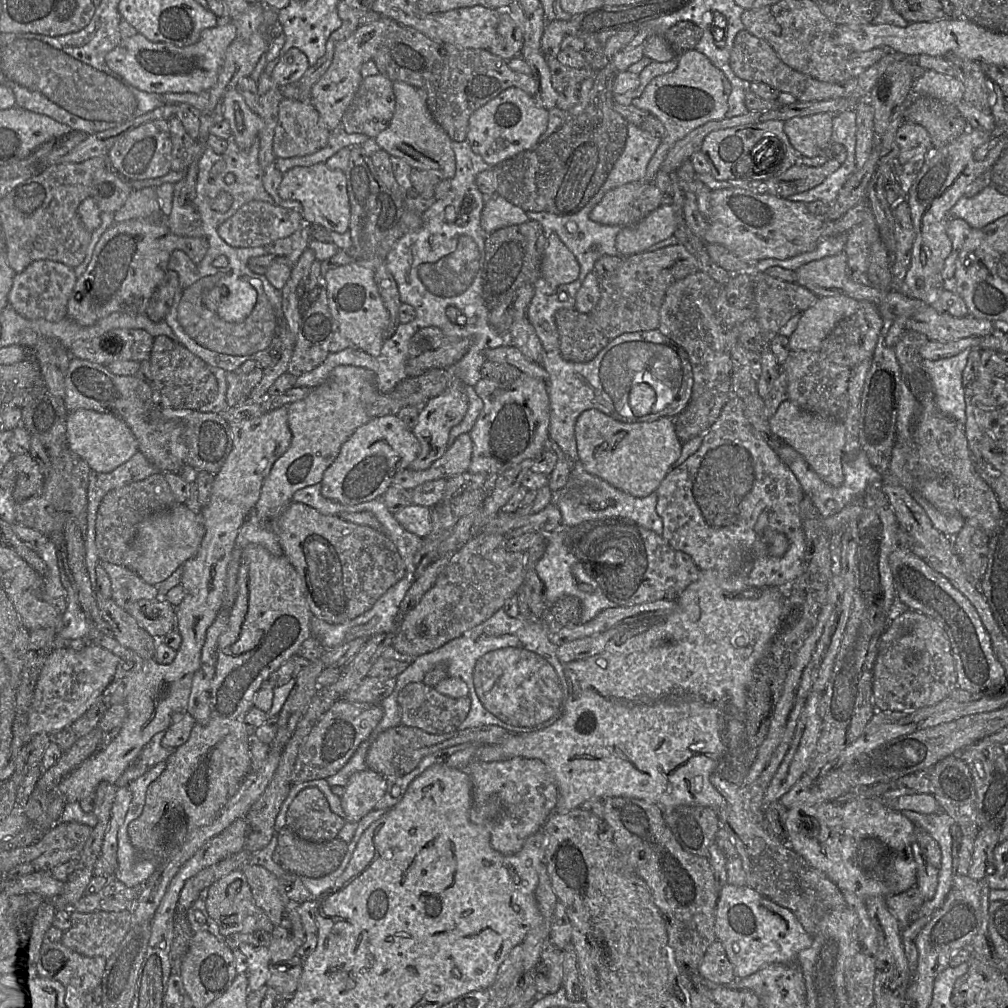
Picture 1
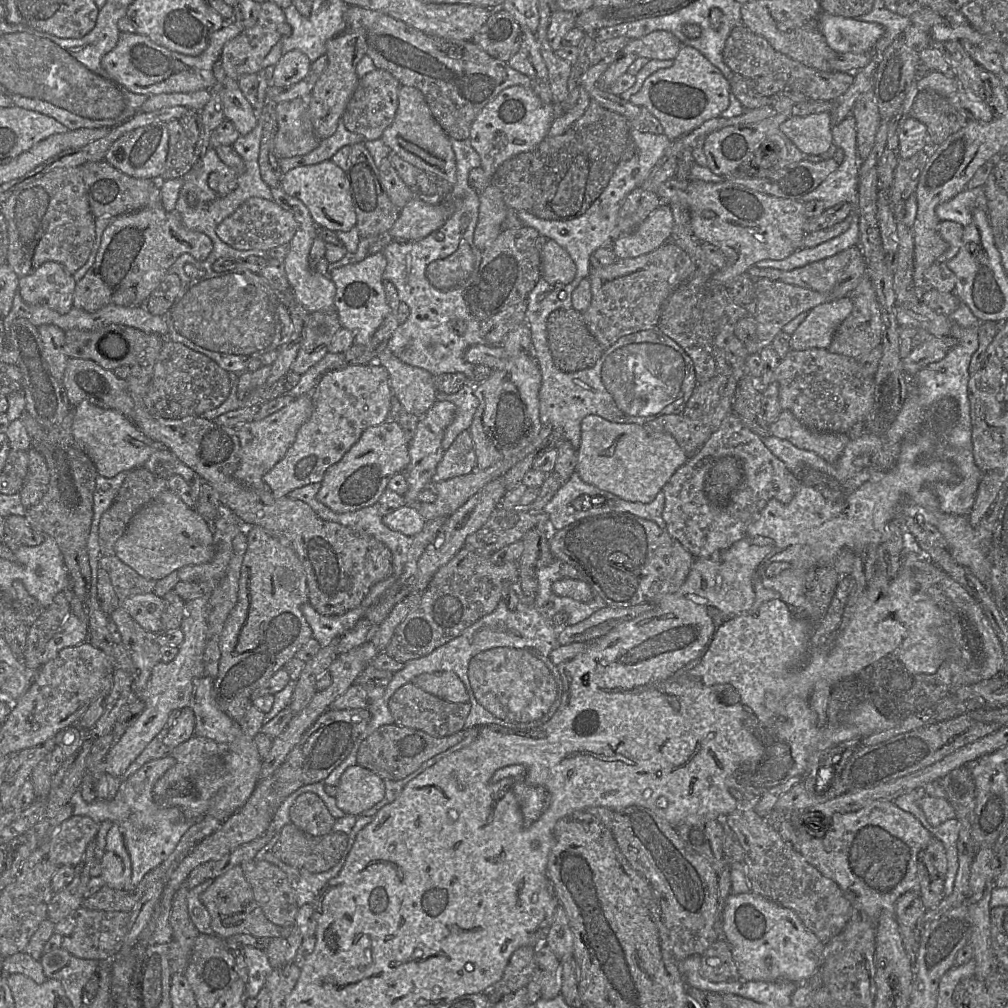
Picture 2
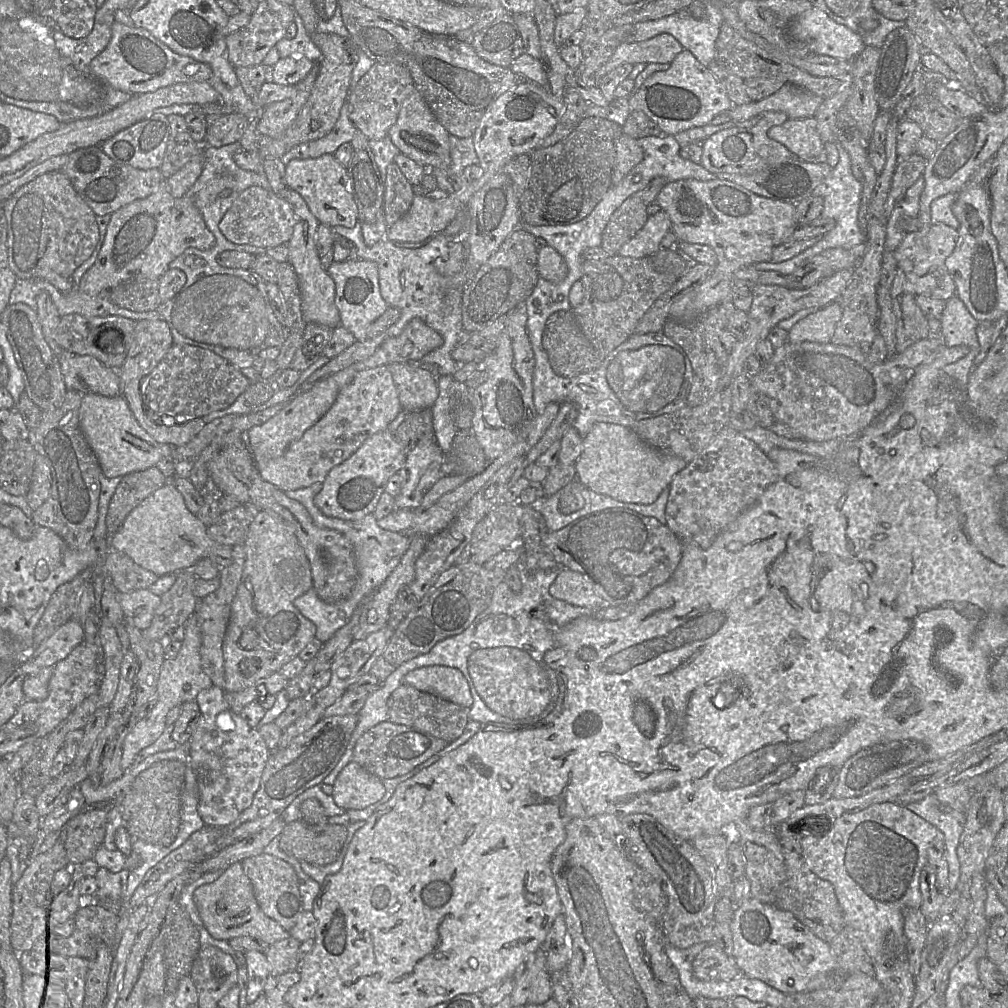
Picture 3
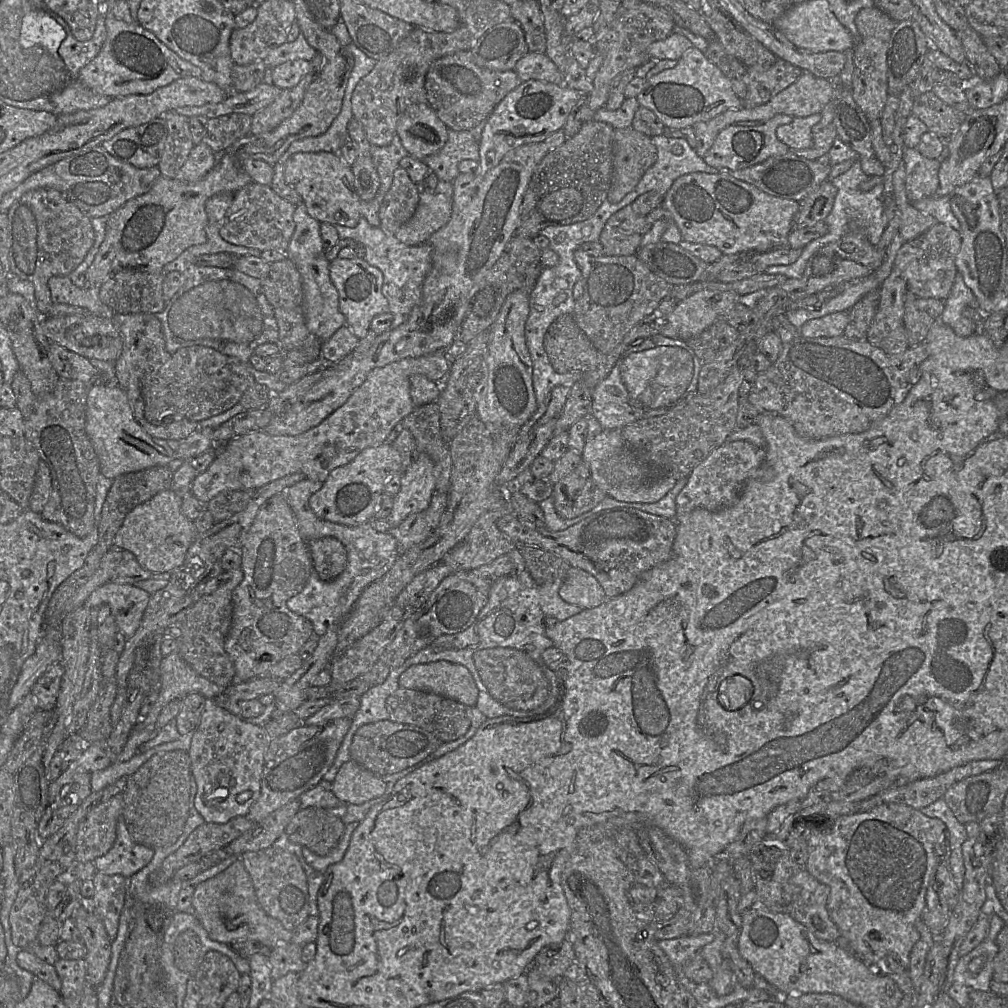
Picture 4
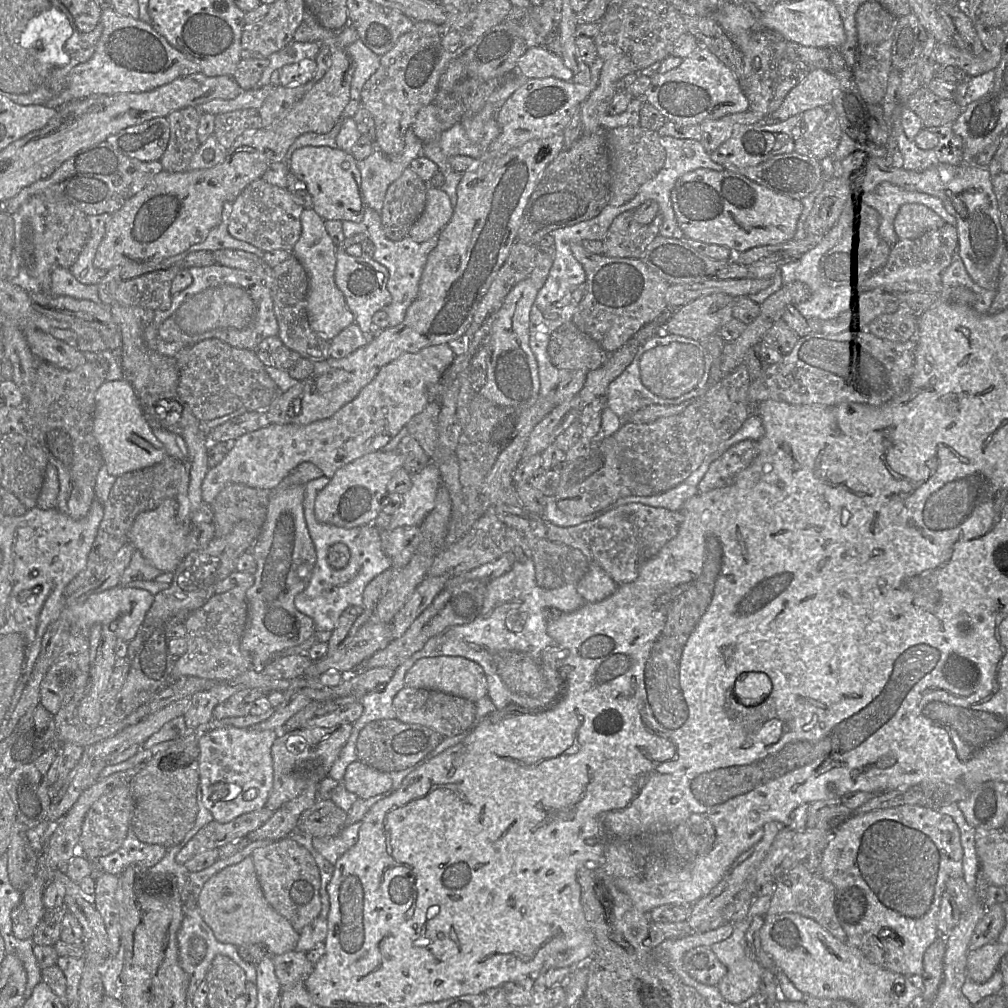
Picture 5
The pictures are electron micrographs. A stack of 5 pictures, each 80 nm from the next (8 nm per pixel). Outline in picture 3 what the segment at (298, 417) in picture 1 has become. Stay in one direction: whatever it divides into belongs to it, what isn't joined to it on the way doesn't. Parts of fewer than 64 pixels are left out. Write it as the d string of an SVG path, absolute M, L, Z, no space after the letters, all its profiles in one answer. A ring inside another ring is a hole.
M387 365L361 370L339 391L327 413L282 455L265 465L256 465L259 479L284 492L322 483L329 471L354 454L367 438L387 430L401 411L398 391Z

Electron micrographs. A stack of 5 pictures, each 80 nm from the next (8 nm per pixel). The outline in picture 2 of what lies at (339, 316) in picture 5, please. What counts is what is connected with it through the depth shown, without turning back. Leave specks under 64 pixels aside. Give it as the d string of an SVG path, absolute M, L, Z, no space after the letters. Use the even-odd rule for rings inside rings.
M280 185L272 187L271 193L273 200L282 208L292 212L297 222L297 229L289 242L290 248L283 261L286 278L296 302L307 314L313 312L333 312L333 300L335 296L334 283L331 281L329 276L324 276L315 271L315 269L311 269L309 266L309 252L313 240L317 236L318 227L314 223L309 210L303 202L286 194Z

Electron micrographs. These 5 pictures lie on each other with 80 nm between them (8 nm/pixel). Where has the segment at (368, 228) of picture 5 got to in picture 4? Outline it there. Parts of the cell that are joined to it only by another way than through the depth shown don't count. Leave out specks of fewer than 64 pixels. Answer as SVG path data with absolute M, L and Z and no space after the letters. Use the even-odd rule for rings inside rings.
M361 216L357 225L354 228L349 228L342 225L335 225L340 239L353 239L358 242L364 249L364 255L361 257L369 265L377 268L383 275L383 283L381 287L382 295L387 299L388 310L393 315L393 321L390 329L395 329L402 325L412 311L422 301L422 287L425 278L432 268L432 246L425 242L416 246L407 246L399 242L393 235L386 234L382 228L371 226L367 220Z

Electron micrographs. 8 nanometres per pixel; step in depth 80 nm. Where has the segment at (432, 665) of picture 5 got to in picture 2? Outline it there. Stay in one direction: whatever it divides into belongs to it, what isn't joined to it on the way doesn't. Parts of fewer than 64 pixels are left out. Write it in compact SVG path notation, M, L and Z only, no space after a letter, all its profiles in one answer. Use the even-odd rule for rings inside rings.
M451 671L423 673L416 676L411 683L425 692L449 702L469 702L464 683L456 673Z

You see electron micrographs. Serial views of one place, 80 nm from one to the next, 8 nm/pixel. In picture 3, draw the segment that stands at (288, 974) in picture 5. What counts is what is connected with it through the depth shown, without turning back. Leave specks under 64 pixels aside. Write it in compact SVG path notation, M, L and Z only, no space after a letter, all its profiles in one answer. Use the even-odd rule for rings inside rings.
M293 936L277 941L270 945L266 953L271 966L271 974L281 975L299 970L299 947L301 942Z

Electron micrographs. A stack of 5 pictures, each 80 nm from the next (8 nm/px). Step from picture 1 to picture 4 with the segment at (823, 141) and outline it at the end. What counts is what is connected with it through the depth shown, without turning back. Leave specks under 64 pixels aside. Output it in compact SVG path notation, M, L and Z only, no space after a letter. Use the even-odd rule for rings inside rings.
M820 113L808 117L792 117L790 123L777 126L775 137L792 150L808 149L812 146L811 128L819 120Z

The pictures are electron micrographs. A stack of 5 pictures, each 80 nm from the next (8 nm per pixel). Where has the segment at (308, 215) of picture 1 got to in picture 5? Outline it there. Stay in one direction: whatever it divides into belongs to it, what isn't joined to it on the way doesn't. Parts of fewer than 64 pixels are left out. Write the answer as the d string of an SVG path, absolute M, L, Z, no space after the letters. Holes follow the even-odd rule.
M302 147L292 153L287 166L294 179L305 186L311 198L310 209L323 221L356 220L360 212L360 198L346 153L331 147Z

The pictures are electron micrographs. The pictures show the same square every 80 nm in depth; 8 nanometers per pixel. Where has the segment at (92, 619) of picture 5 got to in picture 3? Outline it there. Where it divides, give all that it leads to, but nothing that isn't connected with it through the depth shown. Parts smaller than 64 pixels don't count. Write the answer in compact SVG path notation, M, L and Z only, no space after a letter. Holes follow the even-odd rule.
M138 589L129 593L116 591L116 599L121 606L125 622L140 630L150 627L161 598L148 589Z

